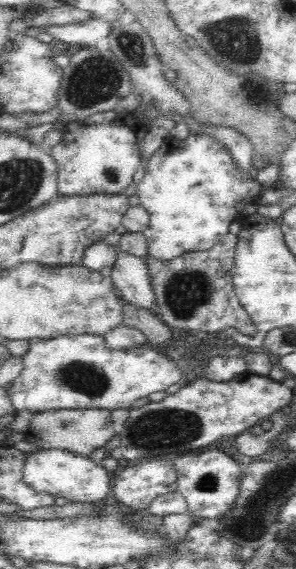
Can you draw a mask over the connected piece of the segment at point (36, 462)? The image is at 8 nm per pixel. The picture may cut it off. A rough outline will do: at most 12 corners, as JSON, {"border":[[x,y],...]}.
{"border":[[57,449],[24,452],[23,482],[68,503],[103,502],[109,471]]}

